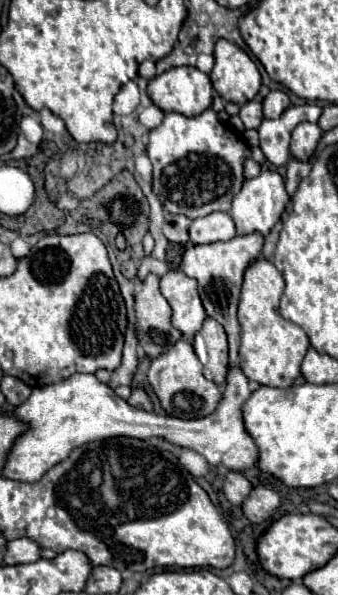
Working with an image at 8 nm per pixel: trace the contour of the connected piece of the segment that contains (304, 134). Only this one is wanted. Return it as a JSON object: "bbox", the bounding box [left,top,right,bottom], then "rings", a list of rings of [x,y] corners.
{"bbox":[291,122,321,160],"rings":[[[301,122],[291,132],[291,154],[297,160],[309,160],[317,148],[317,142],[321,138],[321,128],[311,122]]]}

